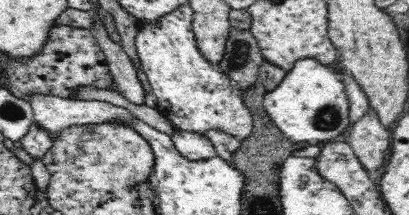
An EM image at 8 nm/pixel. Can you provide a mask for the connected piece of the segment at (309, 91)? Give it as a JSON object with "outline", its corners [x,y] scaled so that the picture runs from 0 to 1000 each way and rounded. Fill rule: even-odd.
{"outline":[[[738,265],[667,423],[648,433],[643,507],[714,660],[802,660],[836,623],[856,577],[853,460],[831,340],[824,298],[797,302],[768,265]]]}

